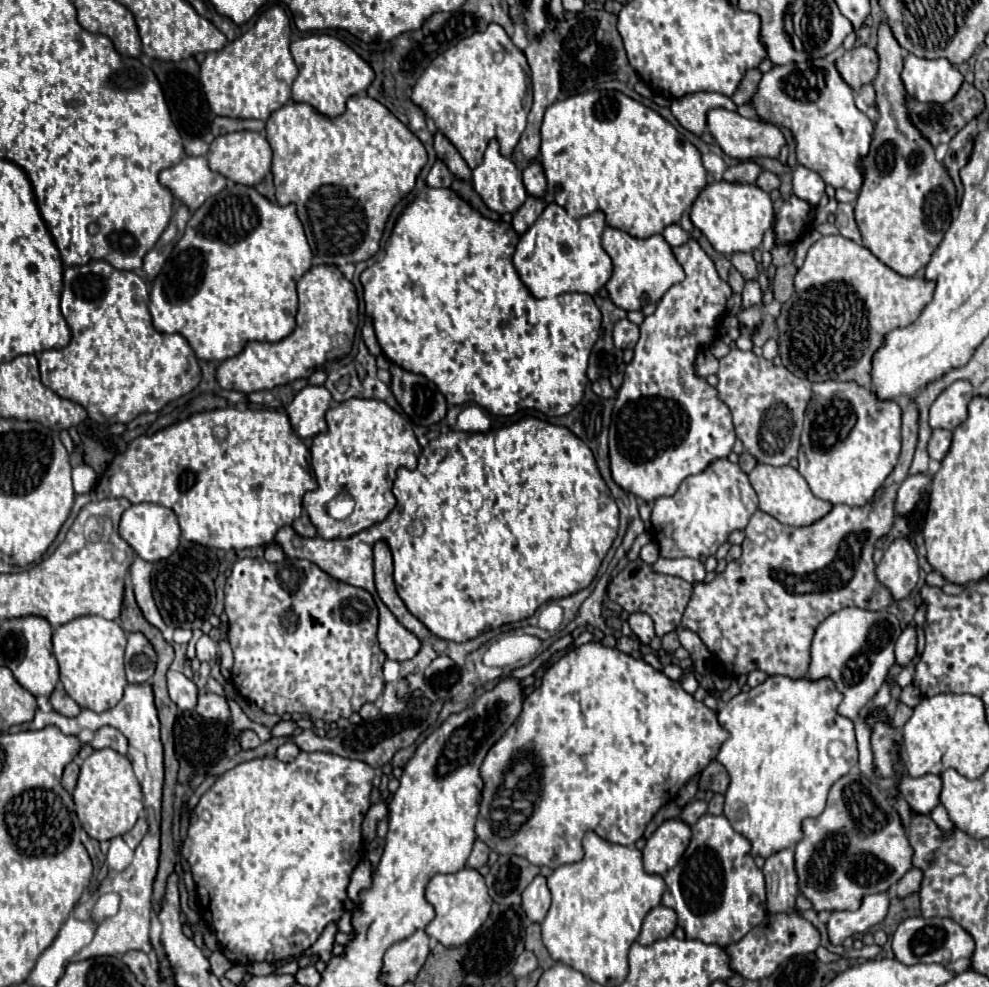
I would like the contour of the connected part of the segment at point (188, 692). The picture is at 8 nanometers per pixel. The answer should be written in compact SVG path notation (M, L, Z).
M167 671L167 687L171 701L181 709L193 709L197 703L197 687L193 681L189 681L181 671Z

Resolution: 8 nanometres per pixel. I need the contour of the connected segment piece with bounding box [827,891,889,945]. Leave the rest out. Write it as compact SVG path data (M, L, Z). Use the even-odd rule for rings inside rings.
M881 891L865 895L857 911L835 911L827 923L833 945L841 945L845 937L865 933L867 929L883 923L889 911L889 893Z

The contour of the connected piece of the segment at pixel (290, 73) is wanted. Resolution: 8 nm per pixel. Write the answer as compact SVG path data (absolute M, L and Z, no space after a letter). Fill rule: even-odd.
M273 5L263 11L253 29L249 29L239 39L227 43L221 51L207 53L205 61L201 63L201 83L209 107L219 117L233 117L233 119L261 119L267 121L269 115L281 109L291 99L291 85L297 77L297 65L291 57L291 29L290 19L285 15L281 5Z

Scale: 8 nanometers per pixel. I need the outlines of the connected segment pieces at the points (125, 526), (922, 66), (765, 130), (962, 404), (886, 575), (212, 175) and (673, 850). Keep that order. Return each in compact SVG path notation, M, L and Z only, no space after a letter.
M139 503L139 505L131 505L123 517L121 517L121 525L119 525L119 535L133 547L133 551L153 563L159 559L167 559L179 545L179 523L177 517L171 509L155 505L155 503Z
M915 55L905 57L901 79L907 95L923 103L947 103L963 83L963 75L947 59L919 59Z
M727 109L709 111L707 125L709 125L709 131L713 133L715 141L723 149L723 153L733 157L733 159L739 159L739 161L751 161L751 159L757 159L757 157L779 159L779 153L787 143L783 133L775 125L763 123L763 121L753 121L753 119L741 117L735 111L727 111Z
M955 381L947 387L931 405L929 425L931 429L953 431L959 423L967 419L967 405L973 399L973 387L969 381Z
M895 539L875 569L877 581L889 589L893 603L903 601L917 585L917 553L907 539Z
M185 157L177 165L159 173L161 185L165 185L175 201L181 199L189 211L195 211L205 199L225 189L225 177L209 169L205 157Z
M679 819L665 821L649 839L643 849L643 865L647 873L665 875L671 871L691 839L691 827Z

